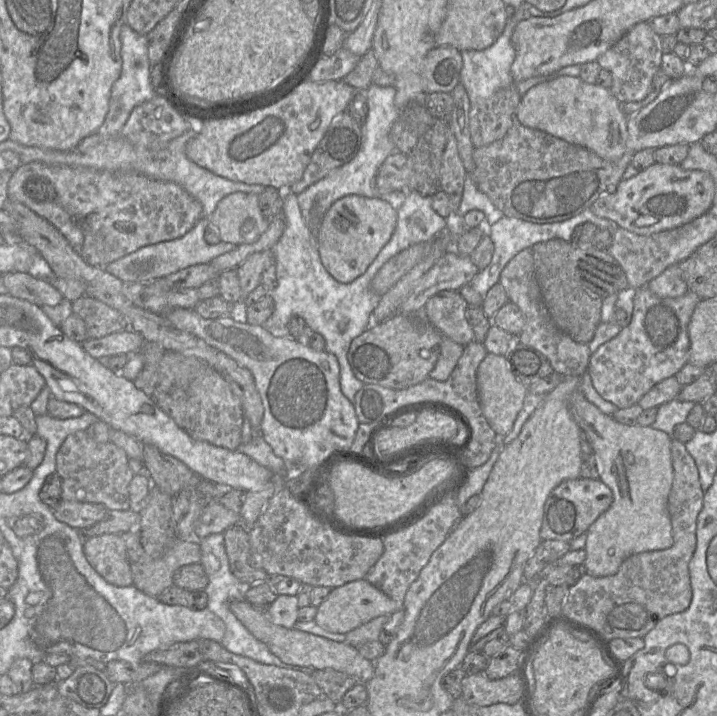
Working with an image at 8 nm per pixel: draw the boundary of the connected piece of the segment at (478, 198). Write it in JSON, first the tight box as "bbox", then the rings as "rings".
{"bbox":[458,173,505,226],"rings":[[[467,173],[458,214],[465,216],[471,210],[480,210],[485,214],[486,222],[484,226],[492,226],[505,216],[490,198],[476,187],[470,174]]]}

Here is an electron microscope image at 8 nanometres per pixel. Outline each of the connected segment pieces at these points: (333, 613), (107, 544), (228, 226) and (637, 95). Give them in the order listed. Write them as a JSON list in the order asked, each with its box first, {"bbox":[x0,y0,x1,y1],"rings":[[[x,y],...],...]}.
[{"bbox":[314,579,396,634],"rings":[[[360,579],[333,588],[327,598],[318,606],[314,621],[328,632],[347,634],[378,616],[391,615],[395,611],[396,604],[389,596],[366,579]]]},{"bbox":[83,534,133,585],"rings":[[[102,534],[83,540],[83,551],[90,565],[110,584],[133,585],[133,575],[125,543],[119,534]]]},{"bbox":[209,192,269,246],"rings":[[[235,192],[224,197],[209,217],[222,242],[236,246],[256,242],[269,220],[259,208],[259,195]]]},{"bbox":[597,22,662,104],"rings":[[[639,22],[629,29],[612,47],[601,54],[597,62],[602,69],[608,70],[612,75],[611,93],[621,104],[643,100],[650,89],[655,73],[662,63],[661,36],[655,33],[649,22]]]}]

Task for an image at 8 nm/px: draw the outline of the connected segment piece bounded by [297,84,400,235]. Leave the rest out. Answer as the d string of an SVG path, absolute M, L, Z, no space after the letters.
M372 84L365 93L368 104L368 115L365 123L361 126L362 142L356 156L297 195L303 219L315 235L328 209L334 202L345 196L358 195L385 200L390 198L390 195L382 195L378 191L376 177L385 159L398 151L390 139L392 125L400 111L394 104L396 89L391 86L382 87Z

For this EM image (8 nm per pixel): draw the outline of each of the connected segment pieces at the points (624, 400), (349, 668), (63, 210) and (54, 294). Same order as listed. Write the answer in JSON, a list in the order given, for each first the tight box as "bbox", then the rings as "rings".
[{"bbox":[587,286,701,409],"rings":[[[647,286],[639,288],[634,297],[632,319],[628,326],[622,328],[616,337],[591,354],[587,372],[597,393],[618,409],[625,409],[637,404],[659,382],[675,376],[689,361],[688,324],[696,305],[701,300],[690,291],[681,297],[664,298],[654,294]]]},{"bbox":[230,601,375,683],"rings":[[[232,601],[230,609],[250,633],[267,645],[269,650],[286,664],[334,669],[356,678],[358,683],[367,683],[375,672],[375,662],[363,657],[356,647],[317,636],[296,628],[285,628],[271,622],[265,608],[256,608],[248,601]]]},{"bbox":[7,161,203,268],"rings":[[[39,161],[21,165],[12,173],[7,197],[47,220],[87,264],[99,268],[142,247],[180,238],[203,217],[200,202],[174,182],[156,180],[135,171],[96,170]]]},{"bbox":[1,272,65,307],"rings":[[[11,272],[1,275],[8,294],[39,307],[65,303],[62,294],[48,280],[29,273]]]}]

